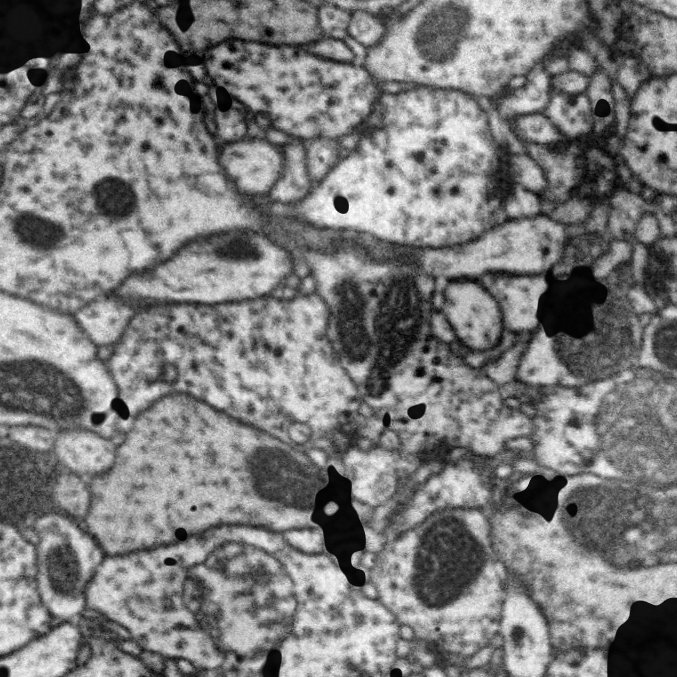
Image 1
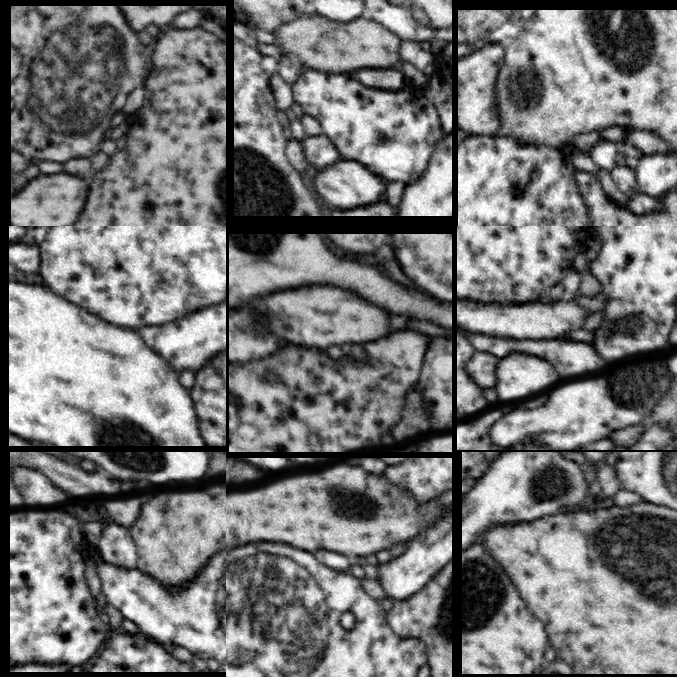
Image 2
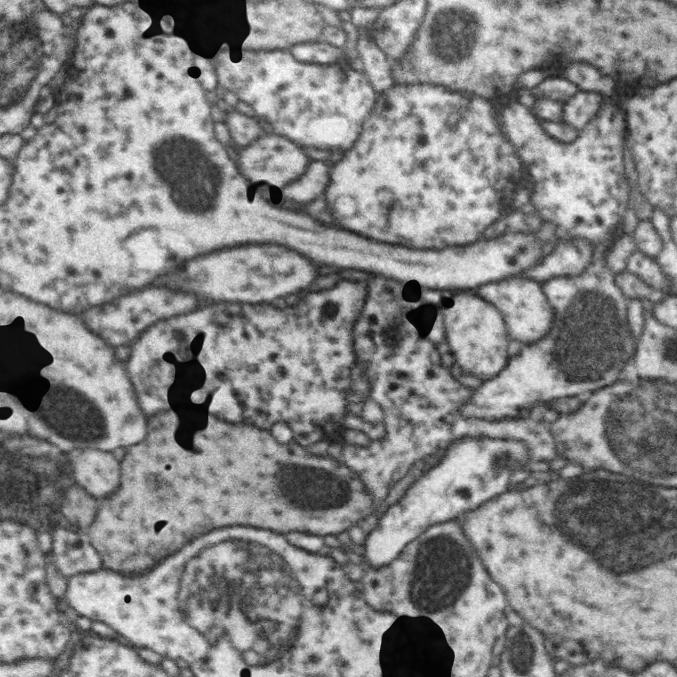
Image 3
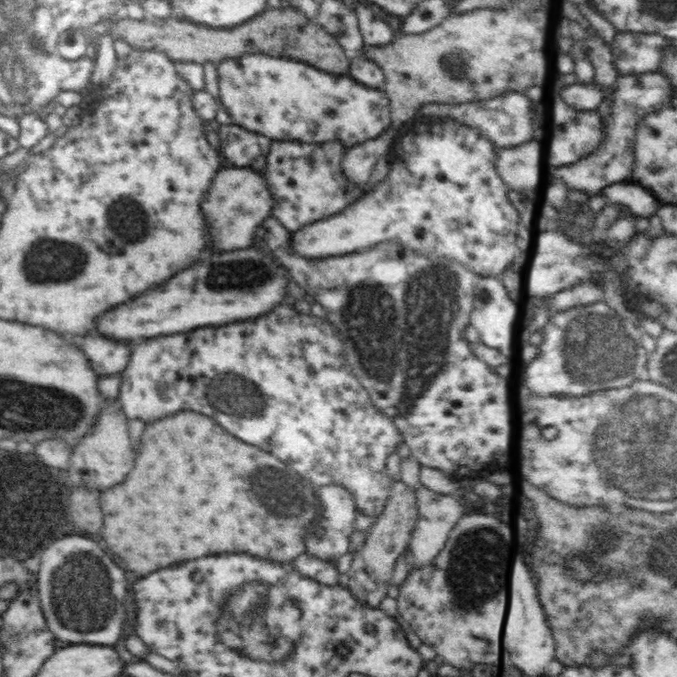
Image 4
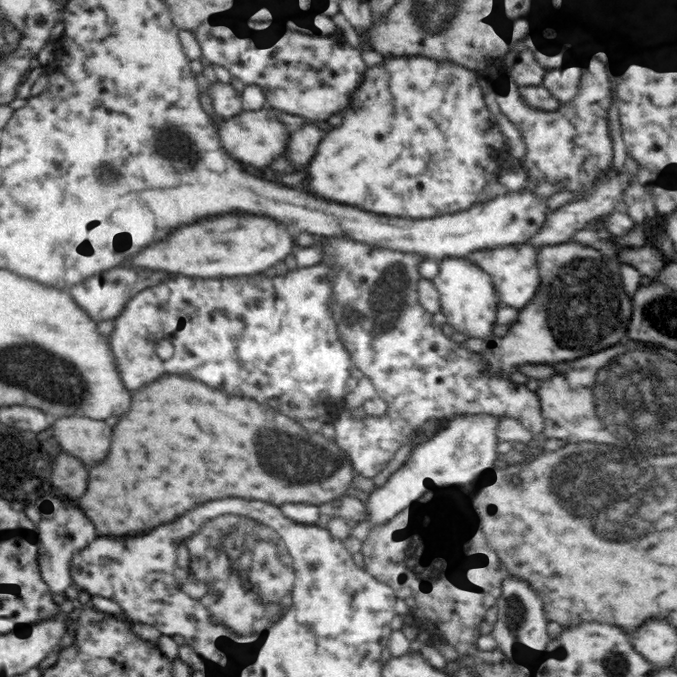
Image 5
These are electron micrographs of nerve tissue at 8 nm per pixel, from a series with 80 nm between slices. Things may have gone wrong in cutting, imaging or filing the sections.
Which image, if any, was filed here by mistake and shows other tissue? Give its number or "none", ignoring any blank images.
none

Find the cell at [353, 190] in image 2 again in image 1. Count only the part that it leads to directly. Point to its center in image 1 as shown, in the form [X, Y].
[254, 166]

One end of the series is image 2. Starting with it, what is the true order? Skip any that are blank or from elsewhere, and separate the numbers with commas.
2, 3, 5, 1, 4

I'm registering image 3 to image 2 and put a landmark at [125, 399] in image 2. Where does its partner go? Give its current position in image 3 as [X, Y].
[71, 380]

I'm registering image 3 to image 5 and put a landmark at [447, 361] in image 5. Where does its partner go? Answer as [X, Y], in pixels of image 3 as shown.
[454, 390]

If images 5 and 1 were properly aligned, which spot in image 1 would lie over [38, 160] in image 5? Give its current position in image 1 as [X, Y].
[48, 184]

